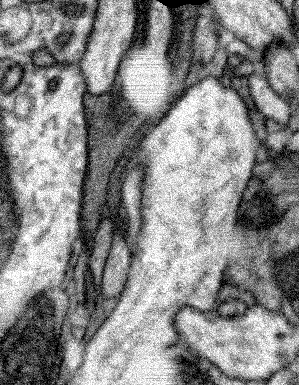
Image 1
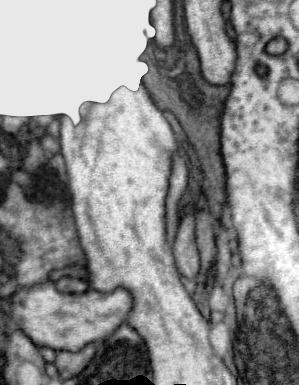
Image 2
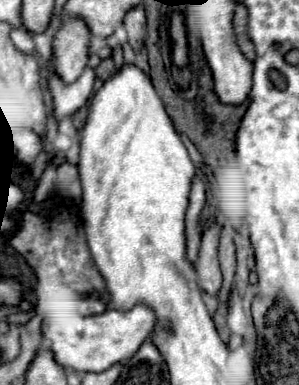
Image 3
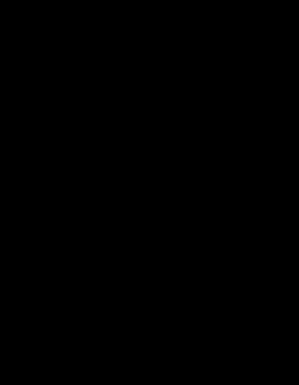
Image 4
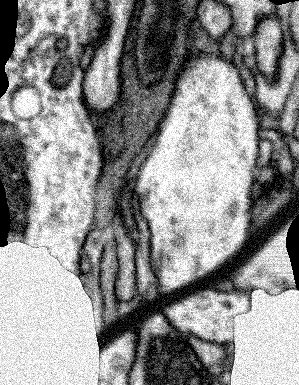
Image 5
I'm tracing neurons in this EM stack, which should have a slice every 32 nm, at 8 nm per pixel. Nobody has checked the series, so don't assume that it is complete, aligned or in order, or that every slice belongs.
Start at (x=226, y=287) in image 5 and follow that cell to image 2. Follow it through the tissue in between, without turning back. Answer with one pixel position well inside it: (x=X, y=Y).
(x=70, y=286)

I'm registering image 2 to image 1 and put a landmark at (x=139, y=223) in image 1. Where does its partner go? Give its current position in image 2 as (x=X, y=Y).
(x=168, y=207)

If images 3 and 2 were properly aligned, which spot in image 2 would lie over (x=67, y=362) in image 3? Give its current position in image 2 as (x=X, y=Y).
(x=42, y=338)

